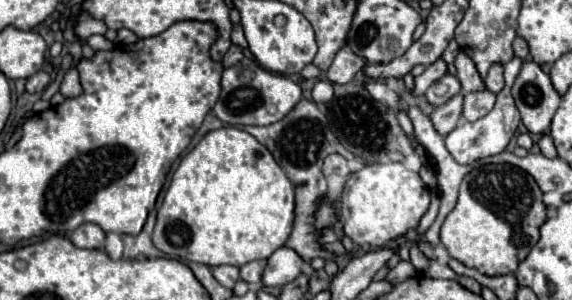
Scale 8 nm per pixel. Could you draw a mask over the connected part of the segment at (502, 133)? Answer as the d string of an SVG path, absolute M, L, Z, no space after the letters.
M506 82L504 90L498 94L496 106L482 118L474 120L474 122L462 122L458 124L448 136L446 136L446 148L452 154L452 158L458 164L470 164L472 160L478 158L488 158L488 156L496 156L500 152L506 150L510 138L514 136L516 128L520 124L520 112L518 108L512 104L512 96L510 96L510 82Z

